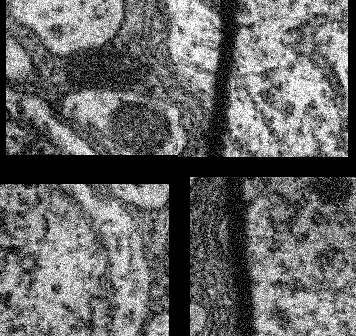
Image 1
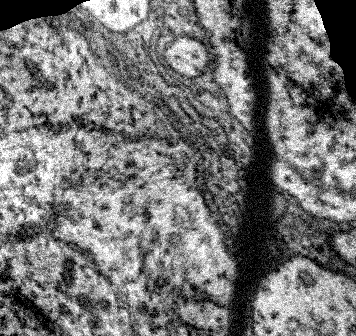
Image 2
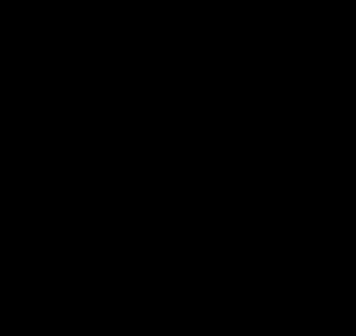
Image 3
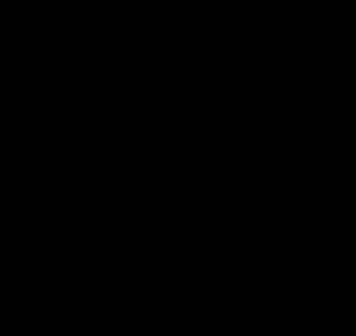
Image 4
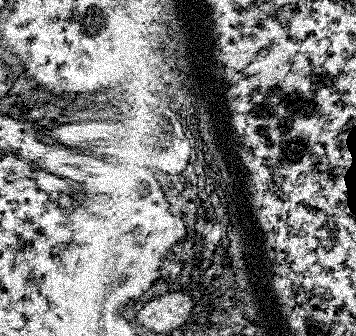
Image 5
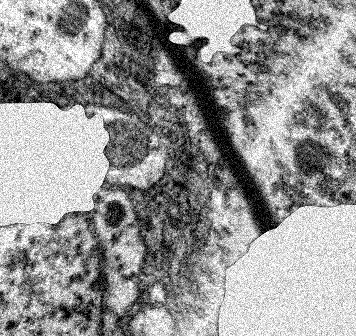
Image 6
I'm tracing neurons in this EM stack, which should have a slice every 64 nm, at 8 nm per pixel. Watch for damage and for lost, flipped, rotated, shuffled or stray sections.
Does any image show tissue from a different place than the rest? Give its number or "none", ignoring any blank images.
none

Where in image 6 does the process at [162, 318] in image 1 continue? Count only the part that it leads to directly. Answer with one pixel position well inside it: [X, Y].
[151, 325]

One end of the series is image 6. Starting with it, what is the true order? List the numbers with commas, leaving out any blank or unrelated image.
6, 5, 2, 1

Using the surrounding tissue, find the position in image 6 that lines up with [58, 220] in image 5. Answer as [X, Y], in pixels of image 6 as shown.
[46, 228]

